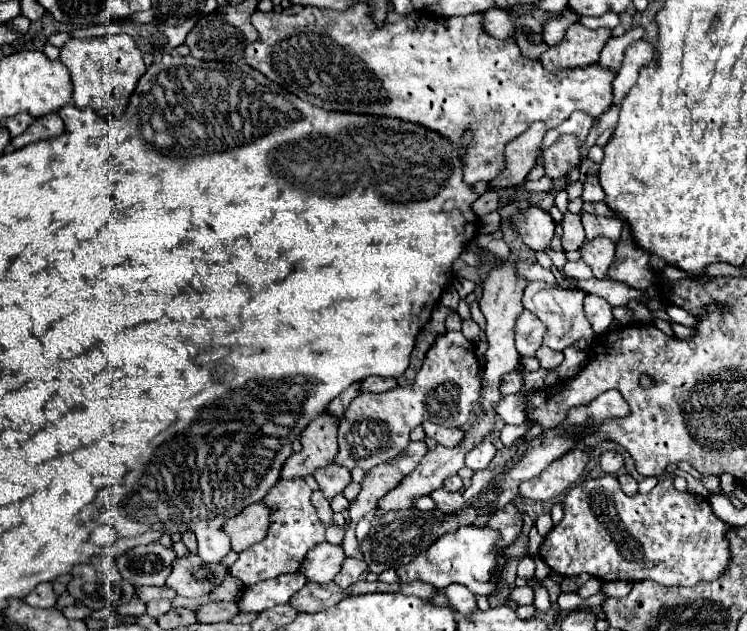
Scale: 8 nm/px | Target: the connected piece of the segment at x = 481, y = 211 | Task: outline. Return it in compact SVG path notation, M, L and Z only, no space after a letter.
M496 190L484 192L484 194L476 200L474 208L476 208L476 214L478 214L478 216L484 216L484 214L494 212L494 210L498 208L498 192L496 192Z

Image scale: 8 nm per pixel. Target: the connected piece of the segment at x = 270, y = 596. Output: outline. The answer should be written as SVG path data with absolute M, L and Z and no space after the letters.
M282 574L272 580L262 580L254 586L248 586L238 600L240 612L262 612L278 604L286 604L302 586L306 584L304 576Z

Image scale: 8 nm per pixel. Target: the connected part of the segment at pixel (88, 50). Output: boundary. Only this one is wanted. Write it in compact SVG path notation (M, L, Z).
M114 34L102 38L72 38L60 50L60 62L70 70L74 84L74 104L76 108L92 108L98 114L120 116L130 96L146 72L146 64L142 60L142 52L128 34Z

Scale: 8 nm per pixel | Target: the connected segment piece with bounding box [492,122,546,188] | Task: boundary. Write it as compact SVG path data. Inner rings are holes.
M542 122L532 124L524 136L518 136L512 140L512 144L506 146L506 170L492 180L492 188L508 188L518 186L526 180L528 172L538 164L542 140L546 136L546 128Z

